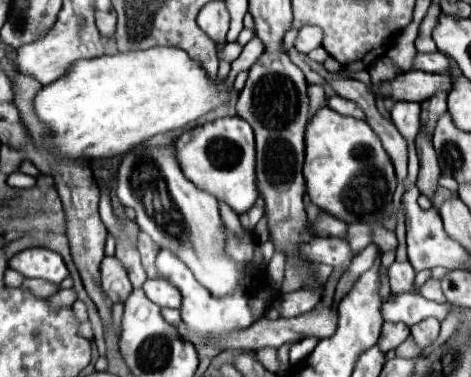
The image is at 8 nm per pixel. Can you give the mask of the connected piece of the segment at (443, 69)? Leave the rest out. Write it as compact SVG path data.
M435 51L435 53L417 53L413 69L421 69L427 73L449 73L451 61L447 55Z

